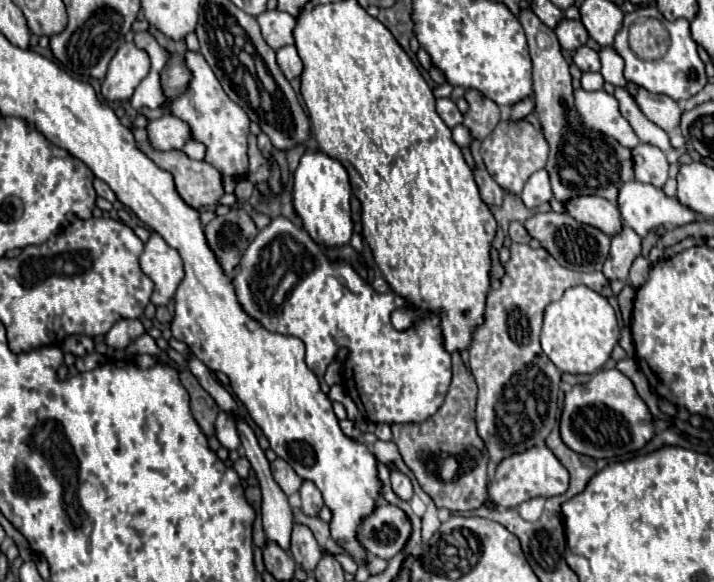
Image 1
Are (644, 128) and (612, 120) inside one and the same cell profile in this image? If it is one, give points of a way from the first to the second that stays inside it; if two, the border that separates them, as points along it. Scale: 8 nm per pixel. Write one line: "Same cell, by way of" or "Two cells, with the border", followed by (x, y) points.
Two cells, with the border (614, 95), (619, 103), (621, 114), (624, 115), (627, 122), (633, 127), (634, 133), (637, 134), (642, 143)

